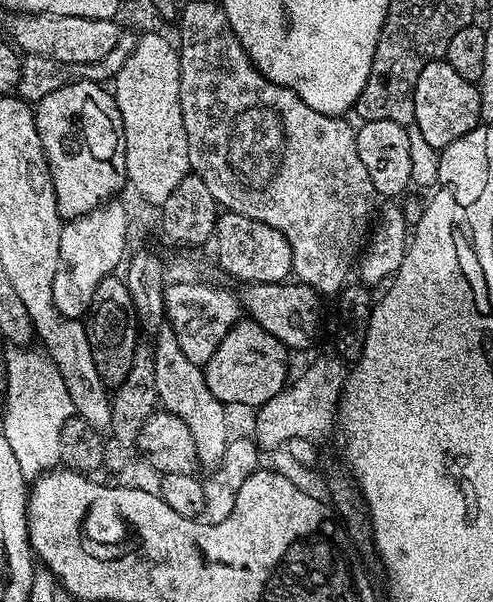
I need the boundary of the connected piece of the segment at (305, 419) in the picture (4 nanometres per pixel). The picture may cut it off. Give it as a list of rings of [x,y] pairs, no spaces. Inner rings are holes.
[[[320,357],[316,360],[314,360],[296,379],[294,380],[283,389],[283,391],[280,392],[276,397],[271,399],[270,401],[266,402],[264,406],[257,408],[257,411],[255,412],[255,419],[254,419],[254,432],[252,432],[252,437],[259,447],[259,450],[261,452],[266,453],[266,451],[272,451],[280,446],[285,446],[290,440],[294,438],[304,438],[304,439],[314,439],[315,436],[324,432],[329,426],[332,427],[333,423],[335,422],[336,416],[337,416],[337,408],[339,403],[339,398],[342,396],[342,389],[343,385],[346,383],[346,377],[347,377],[348,371],[345,367],[345,364],[339,359],[339,358],[332,358],[332,357]]]

